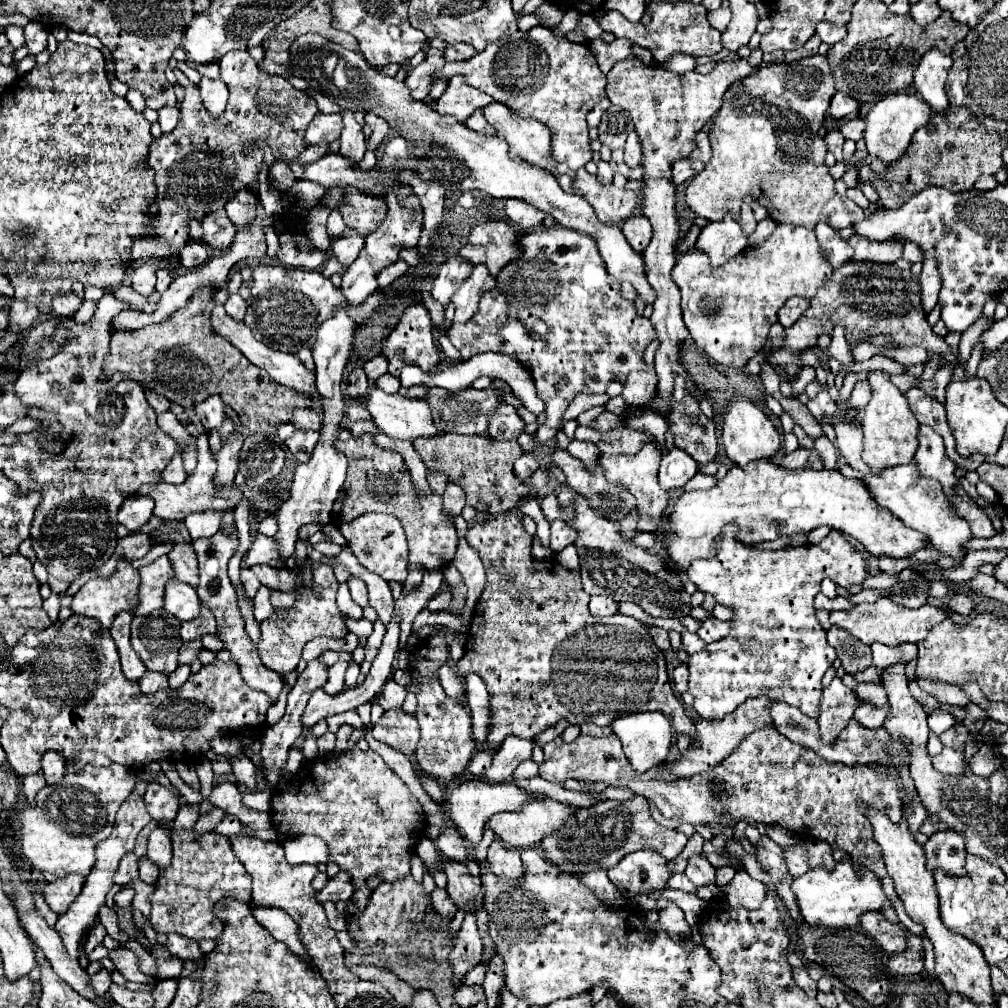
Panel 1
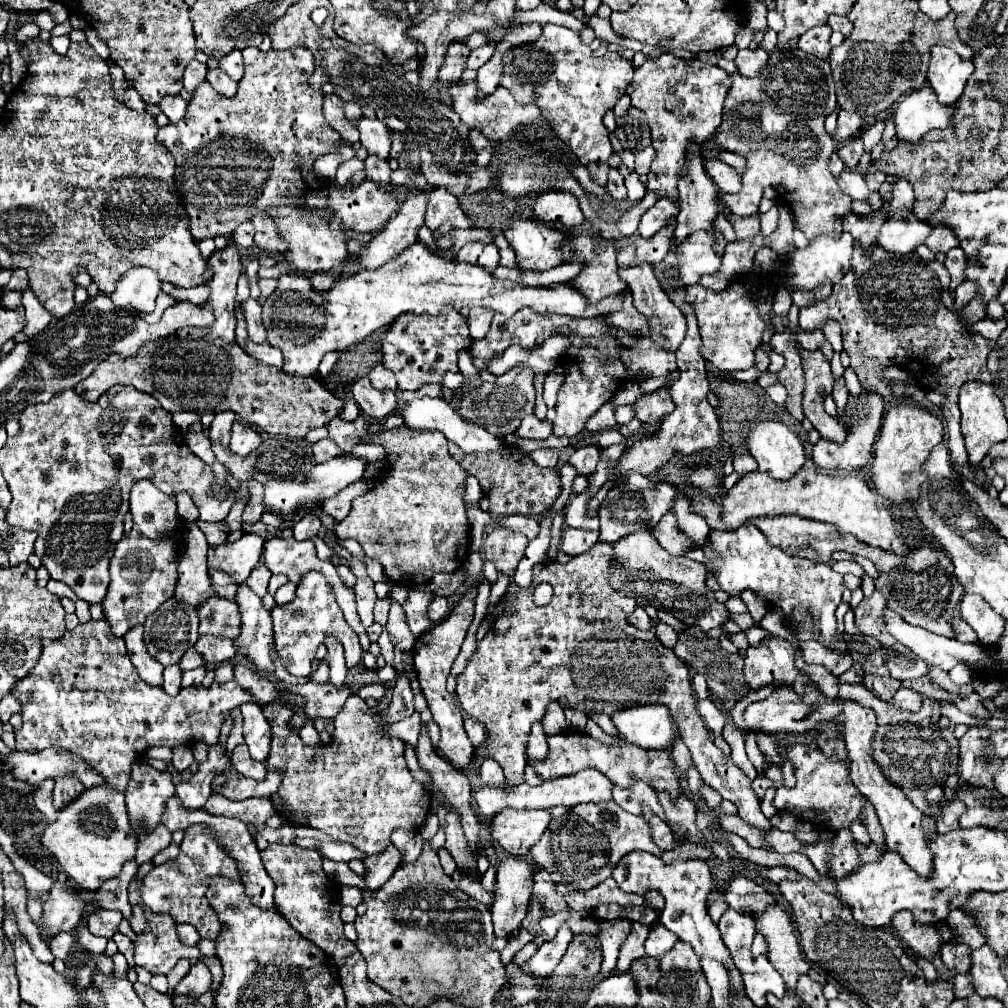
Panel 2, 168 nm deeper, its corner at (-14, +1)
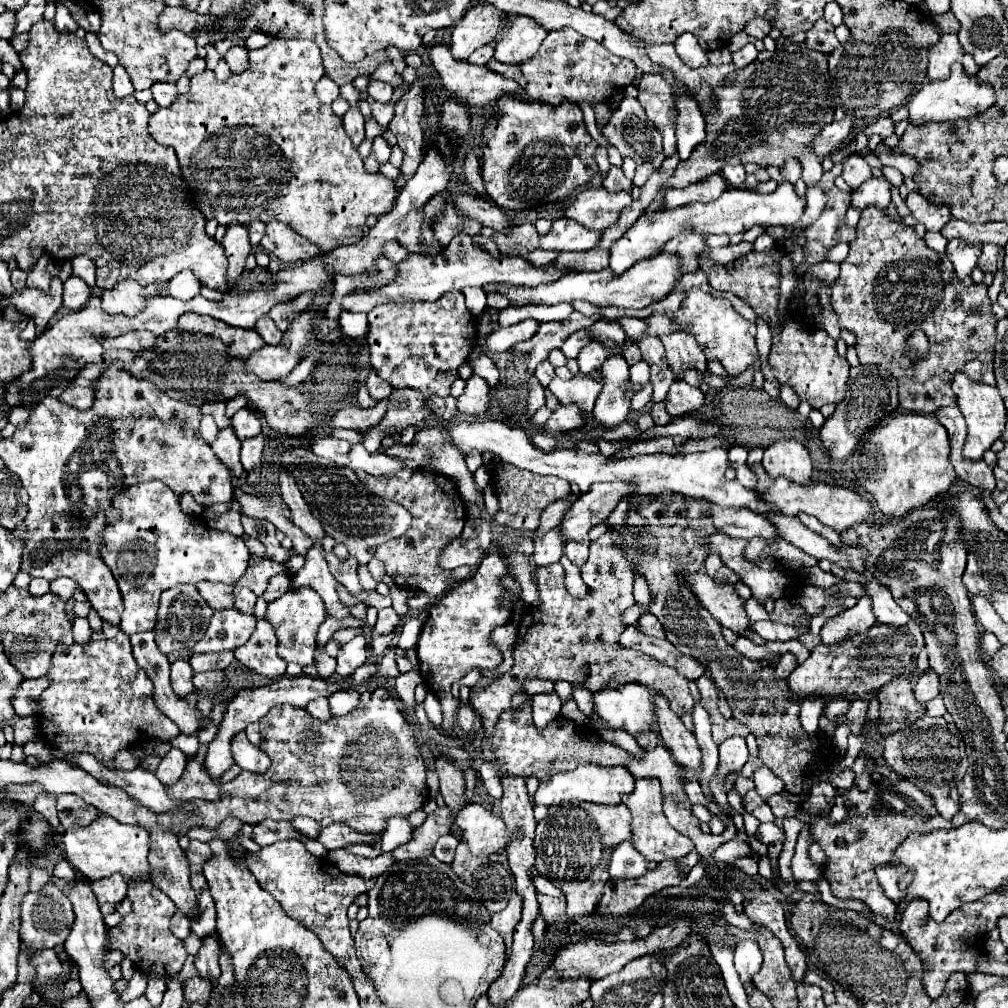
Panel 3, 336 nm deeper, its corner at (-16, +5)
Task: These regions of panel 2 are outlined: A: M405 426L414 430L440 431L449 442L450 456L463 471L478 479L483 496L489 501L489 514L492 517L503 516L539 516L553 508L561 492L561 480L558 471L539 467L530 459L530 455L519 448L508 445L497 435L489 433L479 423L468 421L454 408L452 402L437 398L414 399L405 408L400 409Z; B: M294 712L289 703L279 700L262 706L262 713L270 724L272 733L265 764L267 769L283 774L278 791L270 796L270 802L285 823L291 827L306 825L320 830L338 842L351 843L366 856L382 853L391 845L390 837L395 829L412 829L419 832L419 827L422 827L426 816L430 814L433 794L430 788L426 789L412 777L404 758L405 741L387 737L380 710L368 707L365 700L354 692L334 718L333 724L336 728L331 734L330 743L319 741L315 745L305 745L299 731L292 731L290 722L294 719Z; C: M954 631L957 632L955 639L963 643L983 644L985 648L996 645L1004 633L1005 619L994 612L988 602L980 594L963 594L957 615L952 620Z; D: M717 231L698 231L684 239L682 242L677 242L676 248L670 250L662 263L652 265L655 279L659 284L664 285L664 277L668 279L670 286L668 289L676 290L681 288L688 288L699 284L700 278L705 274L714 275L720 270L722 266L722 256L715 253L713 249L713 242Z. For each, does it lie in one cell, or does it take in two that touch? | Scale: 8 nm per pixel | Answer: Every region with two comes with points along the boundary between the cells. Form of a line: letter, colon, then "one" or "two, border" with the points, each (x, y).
A: two, border (449, 442), (457, 444), (465, 452), (470, 453), (496, 453), (502, 449), (505, 443)
B: one
C: two, border (957, 613), (975, 632), (978, 642)
D: one

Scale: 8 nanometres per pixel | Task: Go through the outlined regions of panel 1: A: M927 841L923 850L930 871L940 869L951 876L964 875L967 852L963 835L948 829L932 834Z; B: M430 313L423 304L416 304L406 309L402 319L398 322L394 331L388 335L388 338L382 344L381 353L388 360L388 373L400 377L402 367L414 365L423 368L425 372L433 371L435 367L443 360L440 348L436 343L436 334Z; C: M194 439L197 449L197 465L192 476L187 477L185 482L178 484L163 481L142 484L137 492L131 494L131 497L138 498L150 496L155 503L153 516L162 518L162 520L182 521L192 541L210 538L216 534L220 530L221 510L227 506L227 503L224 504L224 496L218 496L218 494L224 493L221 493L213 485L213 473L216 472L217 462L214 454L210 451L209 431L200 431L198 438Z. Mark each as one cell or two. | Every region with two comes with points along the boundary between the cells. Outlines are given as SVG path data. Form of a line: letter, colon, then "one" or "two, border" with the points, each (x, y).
A: one
B: one
C: two, border (220, 511), (217, 509), (207, 509), (200, 512), (193, 511), (182, 521)

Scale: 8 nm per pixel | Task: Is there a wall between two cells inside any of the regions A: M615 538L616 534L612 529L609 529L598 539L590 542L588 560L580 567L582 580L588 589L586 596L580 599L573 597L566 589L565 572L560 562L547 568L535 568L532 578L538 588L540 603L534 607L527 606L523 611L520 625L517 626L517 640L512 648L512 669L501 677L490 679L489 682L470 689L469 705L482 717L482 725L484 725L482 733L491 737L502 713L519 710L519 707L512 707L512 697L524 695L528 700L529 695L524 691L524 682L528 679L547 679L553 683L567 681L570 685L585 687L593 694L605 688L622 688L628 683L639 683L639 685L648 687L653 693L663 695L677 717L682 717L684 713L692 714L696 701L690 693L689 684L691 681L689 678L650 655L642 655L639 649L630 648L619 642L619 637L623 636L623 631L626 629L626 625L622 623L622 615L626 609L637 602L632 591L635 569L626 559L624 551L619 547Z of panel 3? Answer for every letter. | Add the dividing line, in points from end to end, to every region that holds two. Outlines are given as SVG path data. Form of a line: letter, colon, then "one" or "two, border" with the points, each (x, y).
A: one

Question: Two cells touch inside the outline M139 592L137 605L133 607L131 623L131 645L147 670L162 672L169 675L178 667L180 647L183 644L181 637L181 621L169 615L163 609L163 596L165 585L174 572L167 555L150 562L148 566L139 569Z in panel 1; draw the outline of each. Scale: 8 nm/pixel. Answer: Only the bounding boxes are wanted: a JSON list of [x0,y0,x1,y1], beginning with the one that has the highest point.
[[133,555,174,616],[131,608,181,675]]

